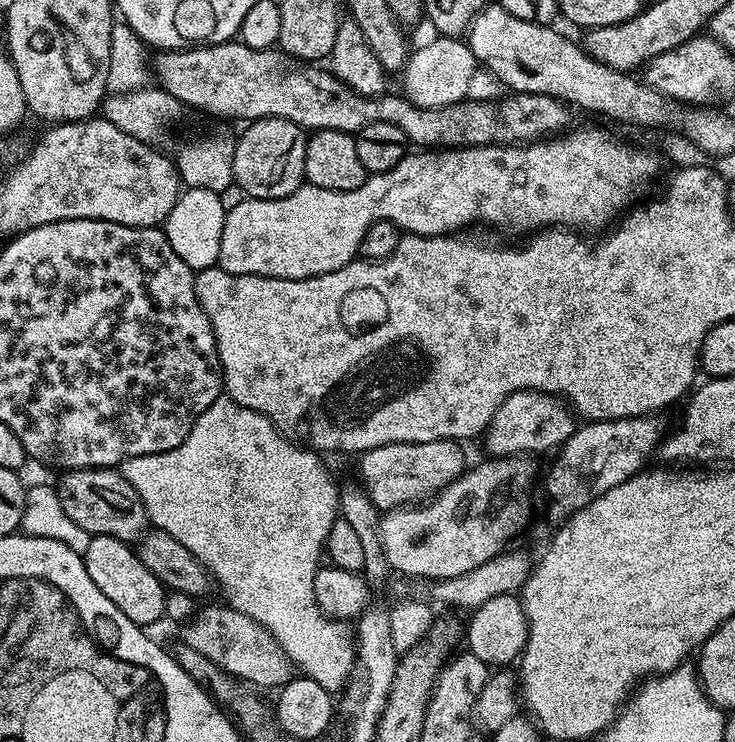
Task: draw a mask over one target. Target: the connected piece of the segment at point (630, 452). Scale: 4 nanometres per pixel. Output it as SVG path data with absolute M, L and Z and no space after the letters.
M649 414L646 416L635 416L634 418L618 418L617 420L594 420L591 422L584 422L577 427L576 433L574 433L571 438L566 441L566 443L561 444L558 451L555 453L556 461L553 462L552 465L548 468L548 473L543 473L542 476L542 484L544 480L544 492L548 495L548 512L550 515L556 519L556 522L564 522L567 521L569 516L573 516L579 508L582 506L586 506L590 502L594 502L598 499L599 496L604 496L606 494L606 490L614 490L614 486L622 486L622 482L626 482L632 476L637 476L640 471L645 467L644 464L647 462L651 456L655 457L657 455L658 449L666 435L666 427L664 428L664 424L660 421L661 417L656 414Z

